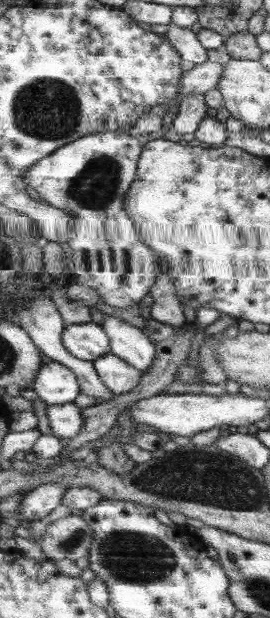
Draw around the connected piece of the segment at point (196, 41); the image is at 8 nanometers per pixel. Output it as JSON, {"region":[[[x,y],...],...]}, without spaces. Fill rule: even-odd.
{"region":[[[169,25],[166,36],[177,46],[181,57],[186,61],[192,61],[195,65],[200,65],[209,60],[208,48],[200,41],[198,34],[188,28]]]}

